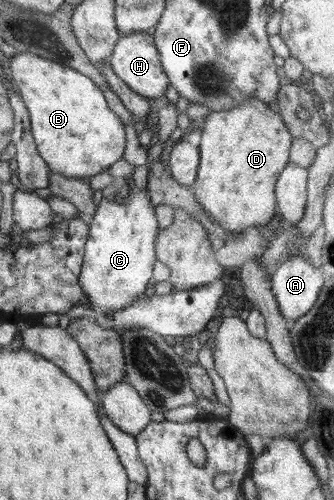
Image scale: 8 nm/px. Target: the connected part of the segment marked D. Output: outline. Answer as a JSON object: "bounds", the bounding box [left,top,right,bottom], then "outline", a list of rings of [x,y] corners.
{"bounds":[191,97,293,233],"outline":[[[247,97],[244,105],[224,112],[211,112],[203,120],[201,142],[199,145],[199,168],[197,178],[191,185],[197,202],[207,212],[213,224],[217,227],[239,233],[249,227],[265,226],[274,217],[275,185],[280,172],[289,162],[289,151],[293,142],[293,135],[286,128],[284,120],[278,113],[274,113],[269,105],[256,99]]]}

